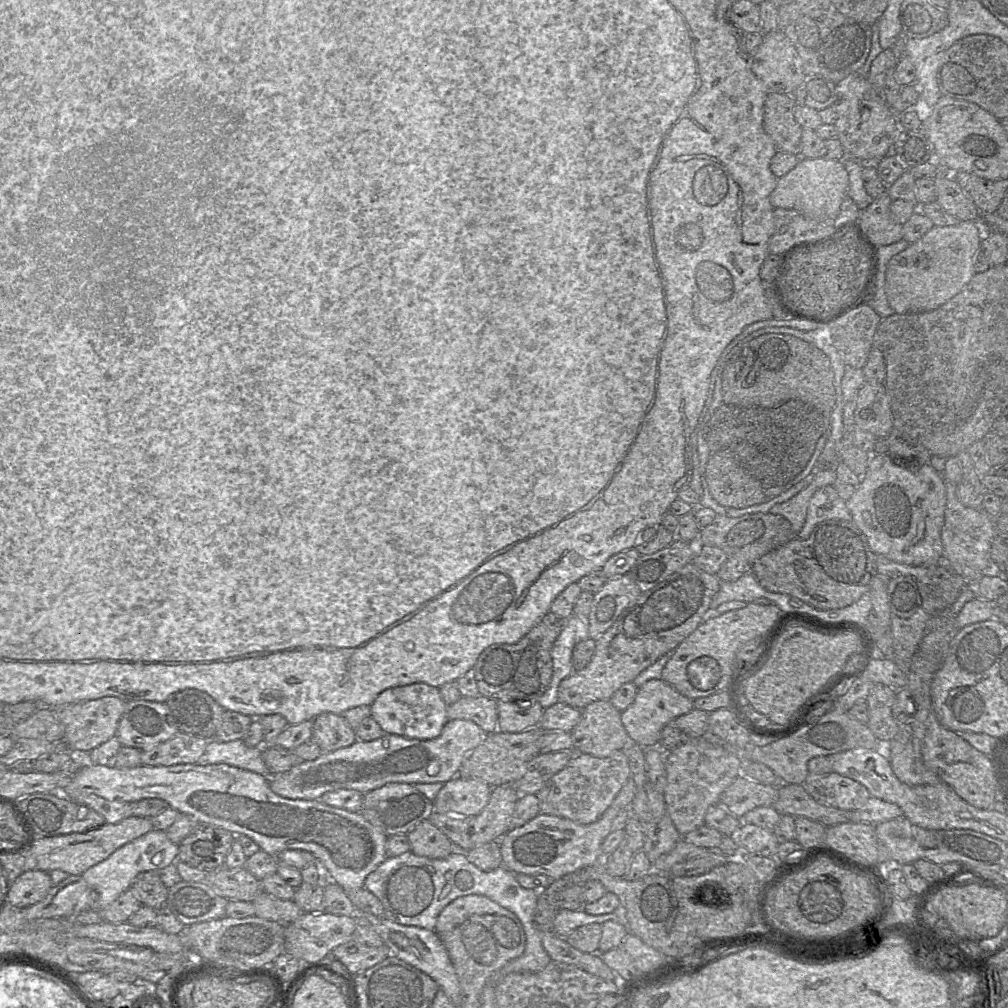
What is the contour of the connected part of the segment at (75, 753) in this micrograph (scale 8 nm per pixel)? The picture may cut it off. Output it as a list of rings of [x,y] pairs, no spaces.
[[[106,696],[56,708],[58,717],[65,726],[63,742],[72,758],[88,754],[92,749],[116,736],[119,721],[125,709],[125,702],[117,697]]]

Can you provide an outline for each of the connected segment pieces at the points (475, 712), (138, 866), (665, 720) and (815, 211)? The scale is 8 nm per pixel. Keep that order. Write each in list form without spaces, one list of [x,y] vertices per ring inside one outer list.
[[[479,695],[461,696],[455,703],[447,706],[448,719],[464,719],[475,722],[486,734],[498,730],[497,701]]]
[[[156,829],[118,848],[107,859],[90,867],[82,874],[84,880],[97,892],[97,909],[89,910],[103,910],[130,889],[139,874],[158,871],[175,863],[178,852],[179,845],[171,842],[165,831]]]
[[[650,679],[638,688],[633,703],[621,712],[621,720],[630,742],[636,743],[644,749],[655,748],[658,747],[660,734],[665,725],[693,709],[693,700],[680,694],[661,679]]]
[[[799,158],[797,165],[777,179],[777,186],[770,195],[774,208],[793,209],[818,221],[833,221],[847,197],[849,176],[842,160]]]

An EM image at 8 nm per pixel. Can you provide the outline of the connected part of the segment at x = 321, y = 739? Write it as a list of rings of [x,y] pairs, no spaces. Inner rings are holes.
[[[325,712],[313,719],[312,739],[323,752],[332,752],[351,745],[358,738],[342,714]]]

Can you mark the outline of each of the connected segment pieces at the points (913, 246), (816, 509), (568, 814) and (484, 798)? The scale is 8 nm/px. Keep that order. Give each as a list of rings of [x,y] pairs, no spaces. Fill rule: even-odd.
[[[981,213],[980,218],[976,221],[960,221],[957,225],[952,226],[933,226],[925,235],[923,235],[917,241],[910,243],[906,249],[894,255],[888,262],[886,269],[886,282],[885,290],[886,296],[889,302],[890,307],[894,310],[896,314],[910,314],[910,313],[922,313],[933,311],[940,306],[944,305],[951,298],[957,295],[971,280],[974,276],[975,271],[973,268],[973,256],[980,249],[981,241],[981,231],[984,231],[984,228],[988,228],[983,225],[981,222]]]
[[[833,485],[822,487],[814,493],[807,508],[805,523],[797,538],[807,539],[817,524],[830,519],[852,521],[846,501],[839,497]]]
[[[622,750],[603,758],[575,753],[568,764],[553,775],[535,795],[541,813],[590,824],[602,816],[629,778],[630,767]]]
[[[455,776],[444,783],[433,801],[434,811],[457,816],[476,816],[487,805],[492,787],[479,778]]]

